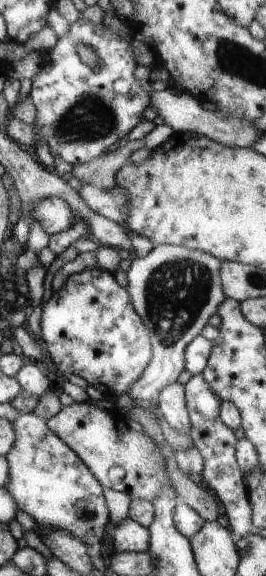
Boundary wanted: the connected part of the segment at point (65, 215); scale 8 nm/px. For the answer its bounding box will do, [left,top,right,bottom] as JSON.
[32,197,77,236]

